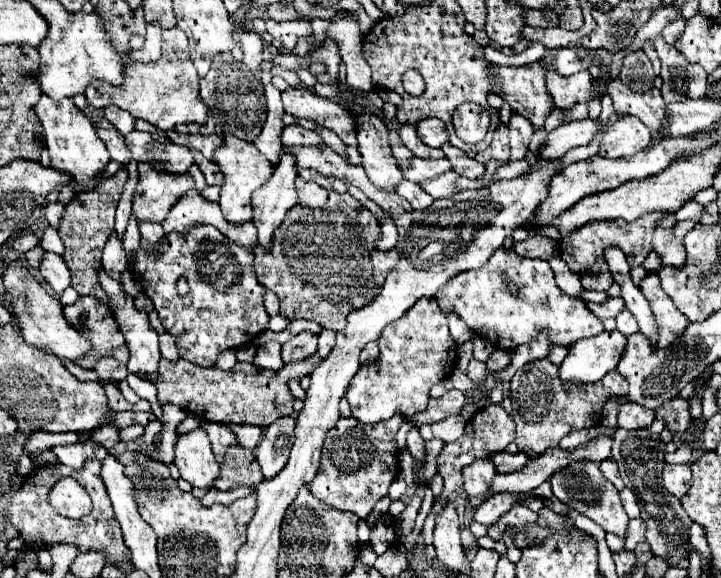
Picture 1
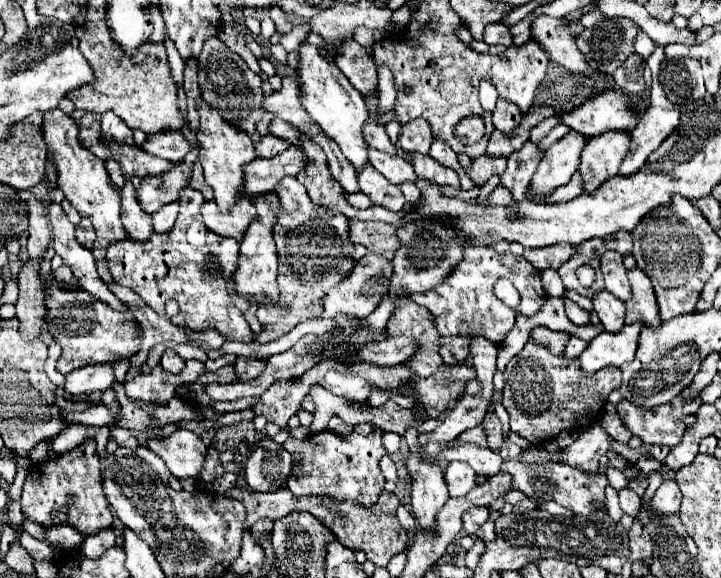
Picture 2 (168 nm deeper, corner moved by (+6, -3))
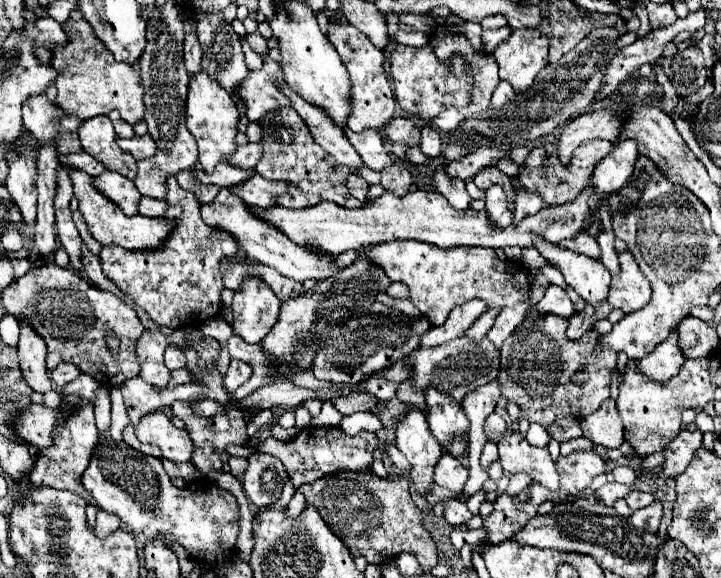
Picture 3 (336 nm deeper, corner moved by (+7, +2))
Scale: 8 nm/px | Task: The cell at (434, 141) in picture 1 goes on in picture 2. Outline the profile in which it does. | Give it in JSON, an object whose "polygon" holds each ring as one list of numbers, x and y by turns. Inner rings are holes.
{"polygon":[[414,119,402,125,402,133,398,137,402,151,416,151,426,155,434,137,430,131,430,125,424,119]]}

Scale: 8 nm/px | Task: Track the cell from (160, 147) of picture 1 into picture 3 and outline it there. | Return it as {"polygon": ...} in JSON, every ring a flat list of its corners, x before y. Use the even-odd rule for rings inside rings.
{"polygon":[[101,116,85,120,85,124,81,124,79,128,79,136,83,148,91,156,101,160,109,170,115,170,133,180,133,176,137,174,137,162,129,152,121,152,121,148,117,146,117,136,109,118]]}

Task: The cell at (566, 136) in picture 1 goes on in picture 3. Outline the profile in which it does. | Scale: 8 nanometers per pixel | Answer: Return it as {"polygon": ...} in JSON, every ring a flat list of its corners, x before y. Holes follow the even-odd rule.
{"polygon":[[491,186,487,188,489,192,485,194,485,208,489,212,489,216,493,216,493,220,497,220,497,224,505,226,513,222,513,210,509,208,509,198,505,194,505,190,501,186]]}

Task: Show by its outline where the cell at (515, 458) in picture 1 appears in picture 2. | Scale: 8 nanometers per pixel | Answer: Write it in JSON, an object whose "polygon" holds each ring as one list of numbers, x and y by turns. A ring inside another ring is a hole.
{"polygon":[[454,445,444,453,446,461,466,461,480,475,496,475,502,467,502,457,480,445]]}

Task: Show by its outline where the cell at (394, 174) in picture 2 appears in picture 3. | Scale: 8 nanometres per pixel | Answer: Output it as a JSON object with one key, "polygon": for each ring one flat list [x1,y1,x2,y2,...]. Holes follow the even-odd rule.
{"polygon":[[345,130,345,136,353,144,353,148,357,150,357,154,361,156,361,160,365,162,367,168,381,172,381,170,393,166,393,158,385,150,379,132,359,132,359,134,355,134,355,132]]}

